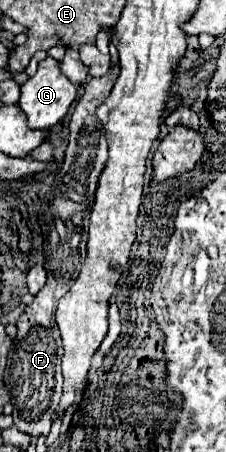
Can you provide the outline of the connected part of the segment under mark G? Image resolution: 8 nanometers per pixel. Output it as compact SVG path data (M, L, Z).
M47 56L43 62L39 62L37 74L33 78L29 78L23 86L21 86L21 98L19 98L19 106L21 110L27 114L27 124L29 128L41 128L47 130L51 126L55 126L69 110L69 106L73 104L75 96L77 96L77 86L73 82L67 80L67 76L63 76L61 64Z

